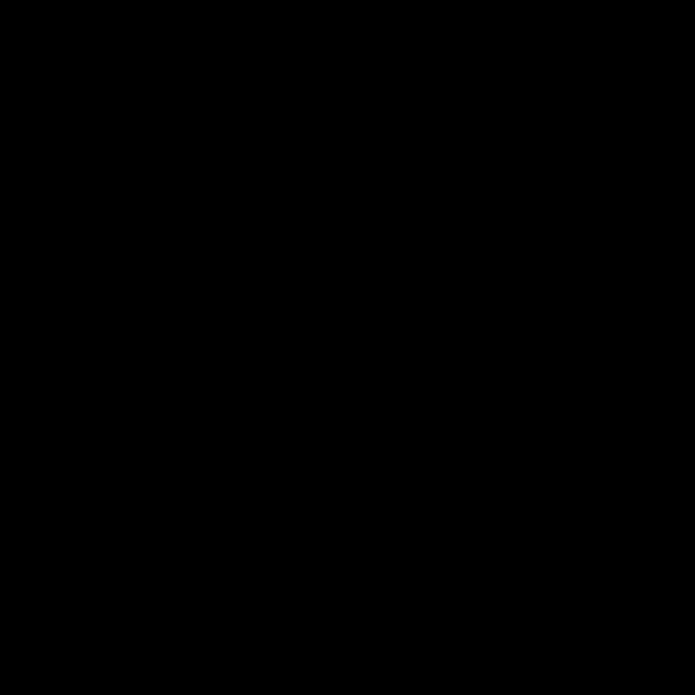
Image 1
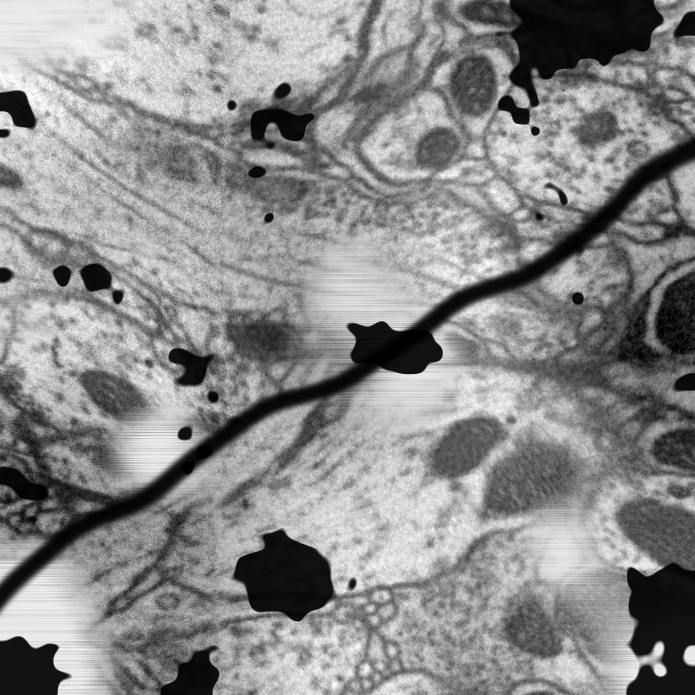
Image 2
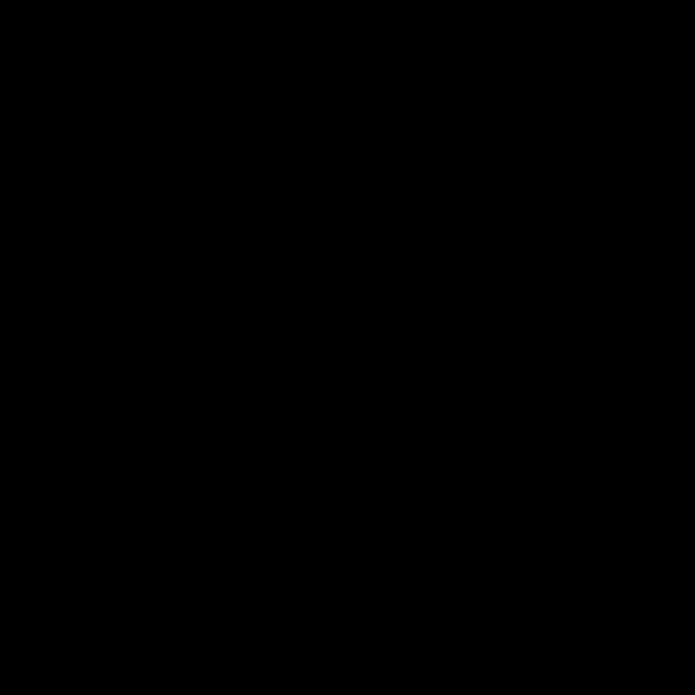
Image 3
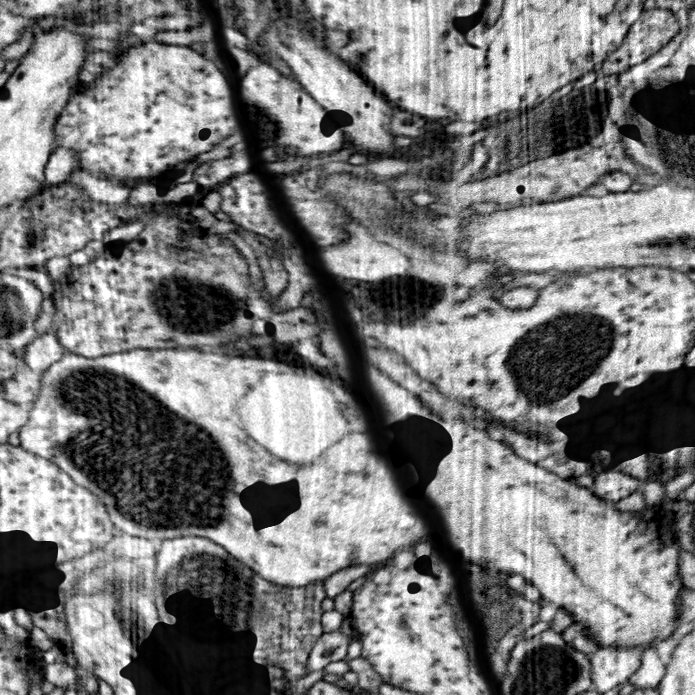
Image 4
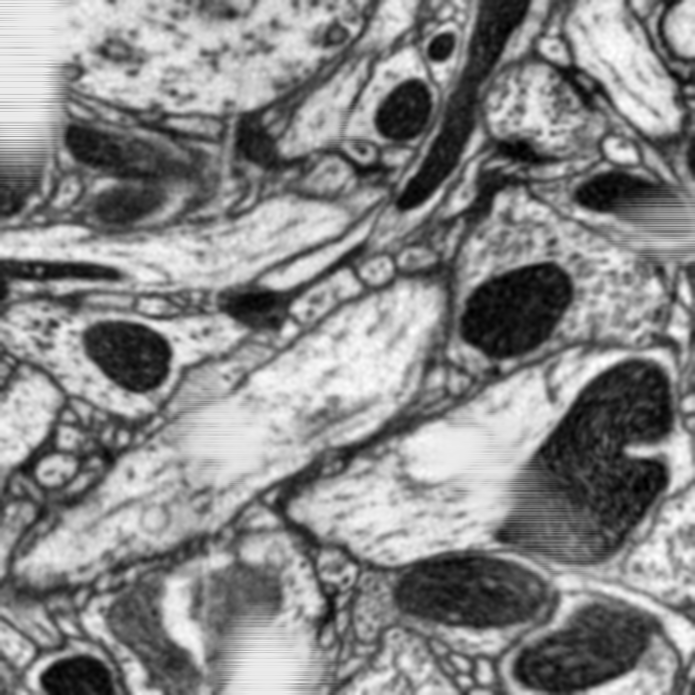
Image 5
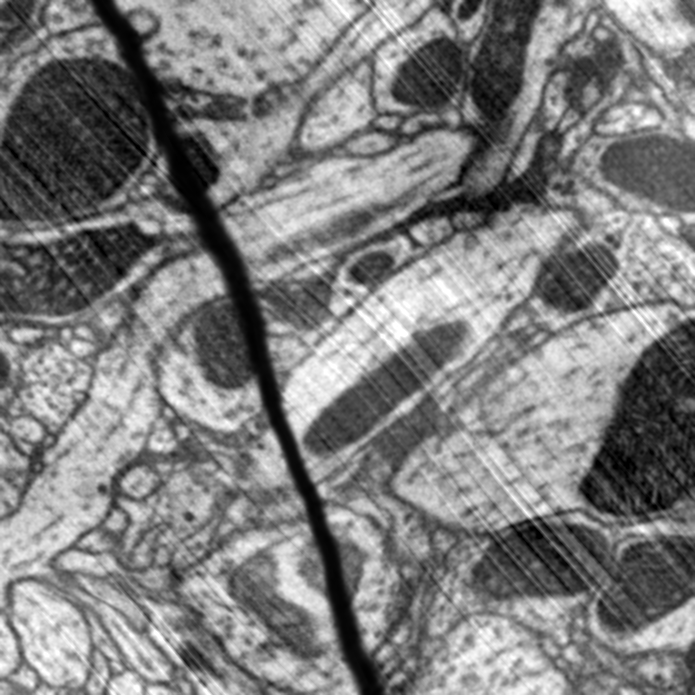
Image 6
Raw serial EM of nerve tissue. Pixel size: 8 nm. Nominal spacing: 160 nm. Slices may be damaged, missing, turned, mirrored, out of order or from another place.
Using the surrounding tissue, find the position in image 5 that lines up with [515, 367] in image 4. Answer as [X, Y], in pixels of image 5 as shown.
[159, 359]

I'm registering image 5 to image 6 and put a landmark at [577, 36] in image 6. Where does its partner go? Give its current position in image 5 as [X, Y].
[531, 79]

